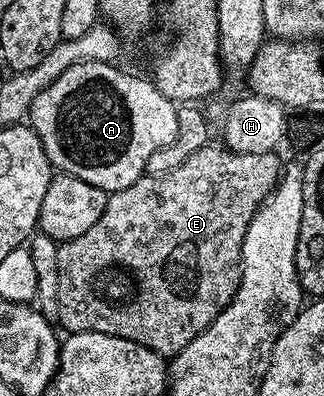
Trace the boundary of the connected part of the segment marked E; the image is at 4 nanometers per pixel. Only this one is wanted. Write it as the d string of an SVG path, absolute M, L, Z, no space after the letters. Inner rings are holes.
M207 145L202 147L196 153L192 153L192 157L188 157L188 161L184 161L184 165L176 165L176 169L172 169L163 175L145 174L142 178L137 179L132 185L128 185L128 189L120 189L113 192L106 200L106 208L104 213L100 213L100 221L96 221L96 225L92 225L92 229L88 229L88 233L80 233L80 237L72 237L72 241L61 244L58 248L58 256L60 257L60 301L58 302L58 318L59 324L63 323L67 328L67 332L75 331L95 331L96 333L108 333L109 335L119 335L128 341L136 341L145 347L151 347L160 356L173 357L178 352L183 351L194 338L204 329L208 329L208 325L212 325L212 321L224 310L227 305L234 299L234 294L238 288L238 272L242 266L242 242L244 241L244 233L248 229L248 225L252 221L252 217L256 213L259 203L266 199L266 195L274 188L274 184L278 181L280 174L280 162L278 163L277 154L274 151L268 153L240 153L237 155L235 151L223 149L221 146Z

